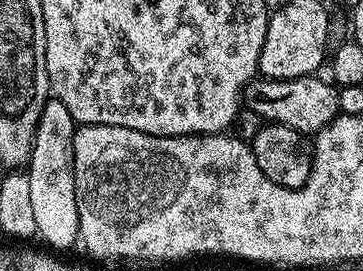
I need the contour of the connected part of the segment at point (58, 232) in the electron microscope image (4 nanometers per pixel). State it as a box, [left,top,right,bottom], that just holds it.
[27,98,78,253]

